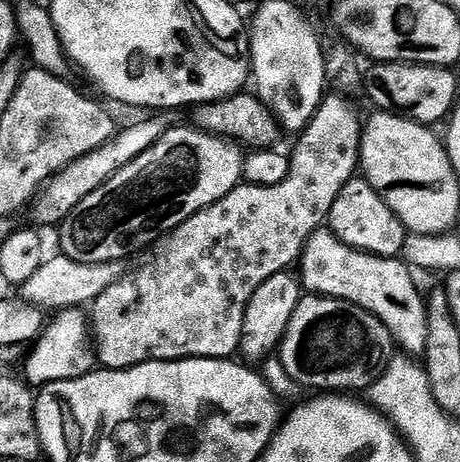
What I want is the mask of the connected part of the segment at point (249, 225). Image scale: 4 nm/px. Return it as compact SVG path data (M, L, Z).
M327 94L321 105L316 109L316 113L308 121L308 125L297 136L298 144L294 151L289 152L290 168L288 177L280 185L252 185L248 182L241 182L238 186L231 189L220 201L208 205L208 209L200 209L188 221L184 221L175 231L165 240L166 248L151 261L147 267L139 269L135 275L126 278L117 278L116 282L106 288L93 301L92 310L89 312L88 319L92 324L92 339L96 344L96 359L103 368L111 371L123 371L129 367L135 367L141 363L172 363L180 359L228 359L239 354L242 346L242 330L244 329L244 313L248 309L248 301L252 301L252 293L268 281L276 273L293 268L301 260L302 251L306 247L307 241L317 233L318 230L329 220L332 205L336 205L336 197L348 185L350 180L355 178L356 172L360 167L360 150L362 147L362 127L358 115L354 112L354 107L349 98L339 94Z

